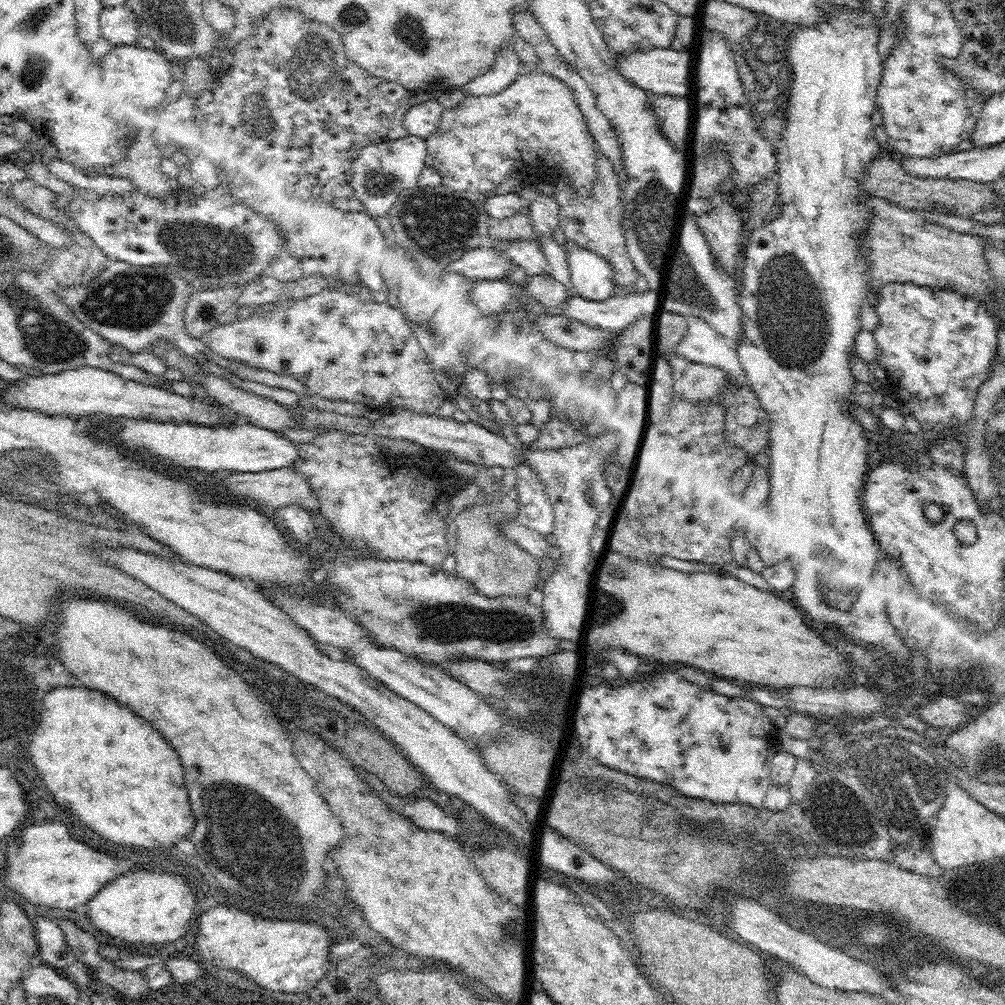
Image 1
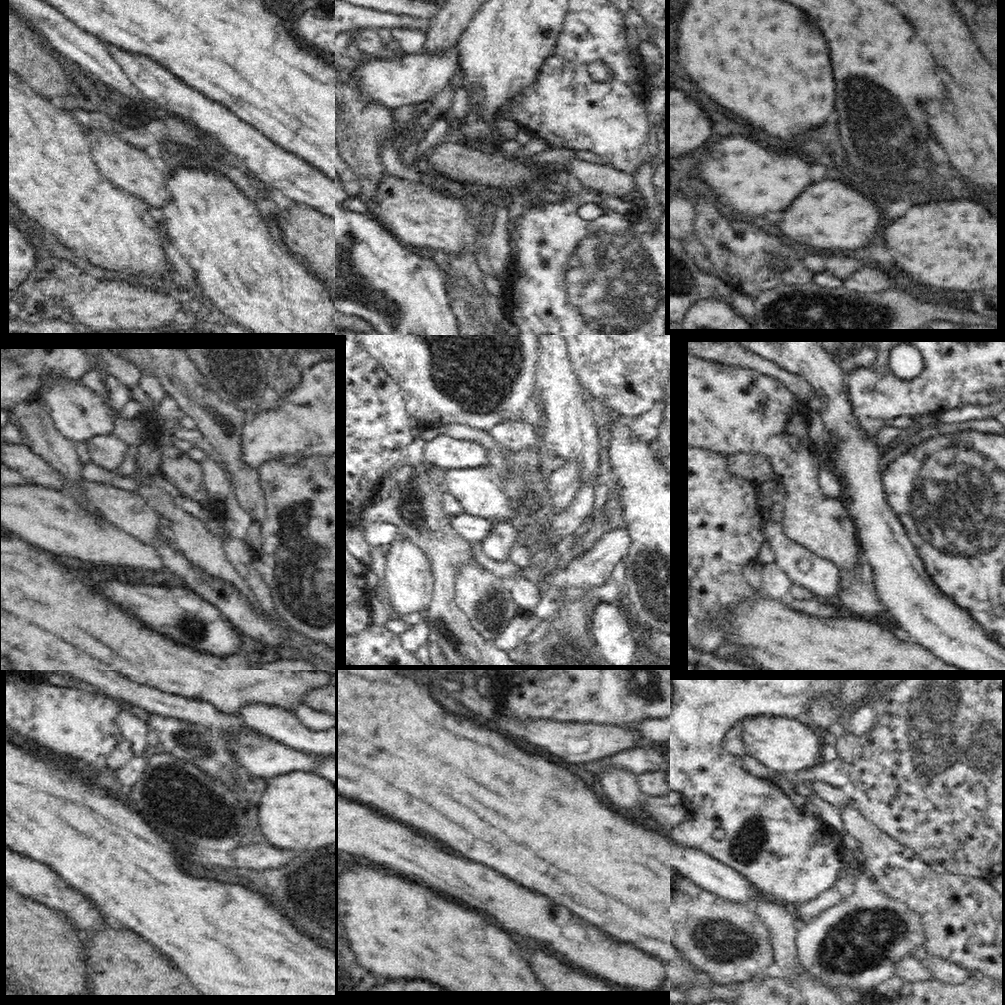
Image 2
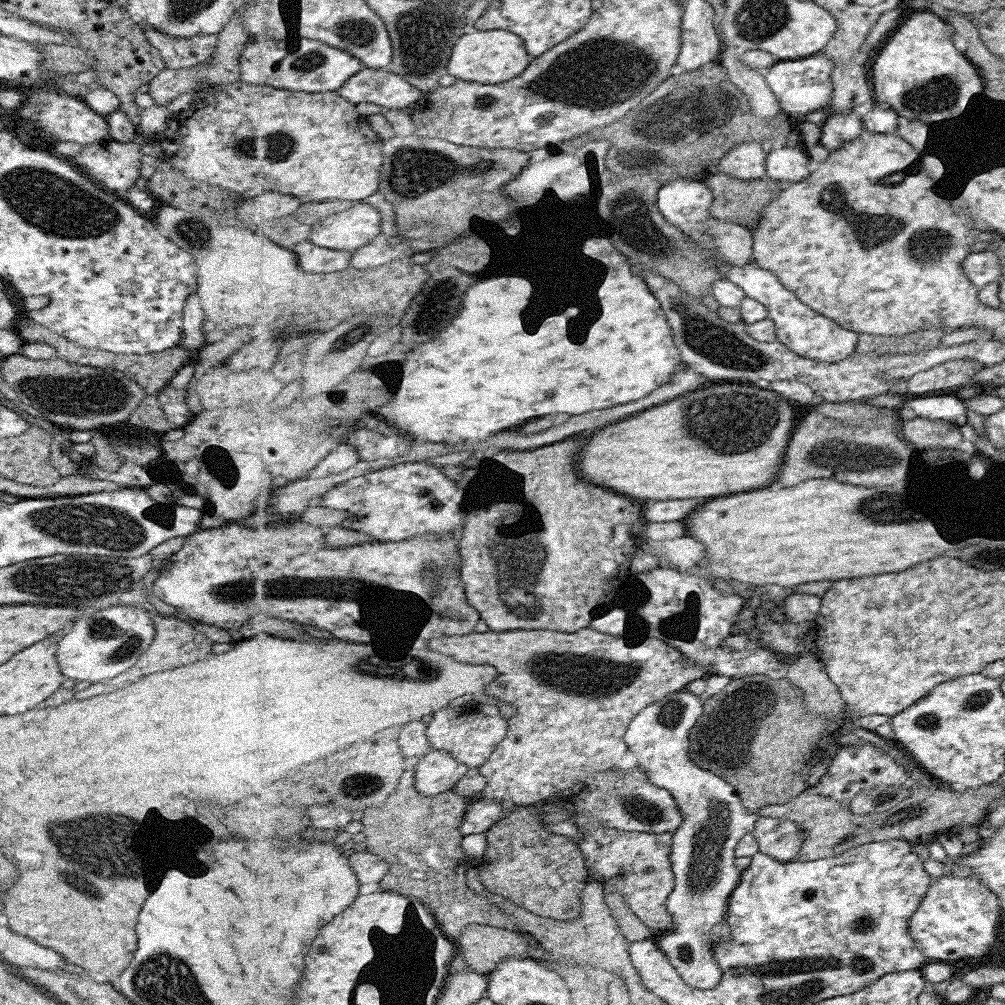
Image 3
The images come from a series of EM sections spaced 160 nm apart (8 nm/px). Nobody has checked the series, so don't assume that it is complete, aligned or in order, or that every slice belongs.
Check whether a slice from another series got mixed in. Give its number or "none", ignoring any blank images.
3

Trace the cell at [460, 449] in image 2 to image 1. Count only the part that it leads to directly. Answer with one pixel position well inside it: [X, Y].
[422, 121]

